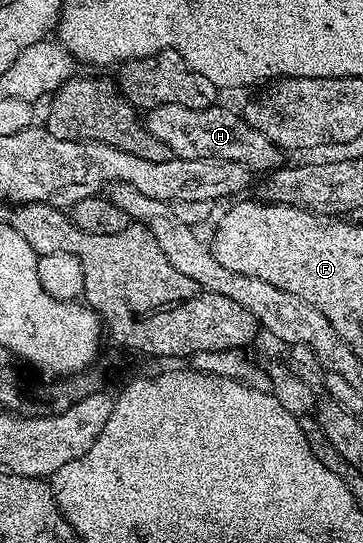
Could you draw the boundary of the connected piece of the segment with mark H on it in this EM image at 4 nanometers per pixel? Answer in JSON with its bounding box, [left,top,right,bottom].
[145,103,284,171]

